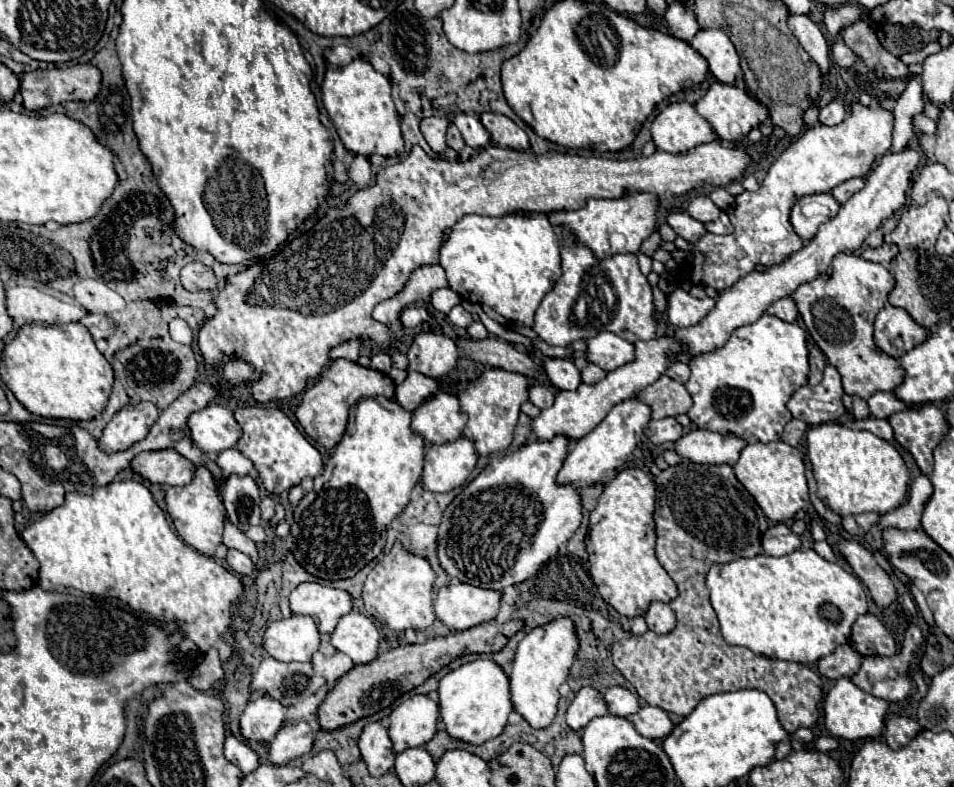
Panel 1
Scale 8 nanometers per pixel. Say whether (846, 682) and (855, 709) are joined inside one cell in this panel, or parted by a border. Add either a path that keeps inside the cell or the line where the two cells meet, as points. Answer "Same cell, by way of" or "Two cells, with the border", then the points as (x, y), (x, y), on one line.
Same cell, by way of (853, 696)

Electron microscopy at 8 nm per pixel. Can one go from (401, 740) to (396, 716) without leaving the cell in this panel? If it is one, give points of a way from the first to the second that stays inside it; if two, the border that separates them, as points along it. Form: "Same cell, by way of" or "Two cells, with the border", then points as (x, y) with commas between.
Same cell, by way of (397, 728)

